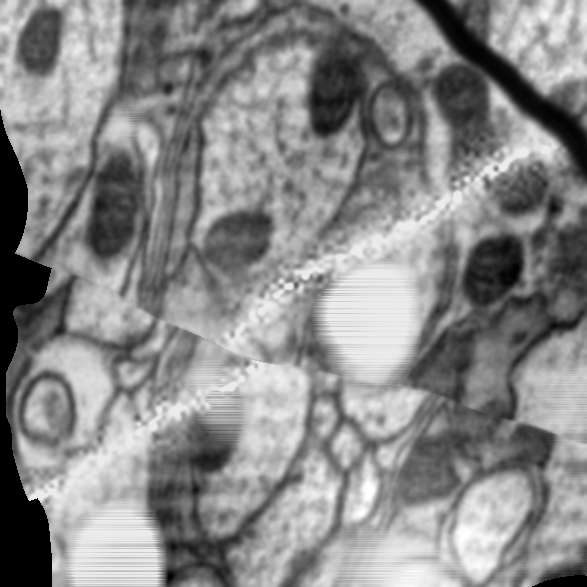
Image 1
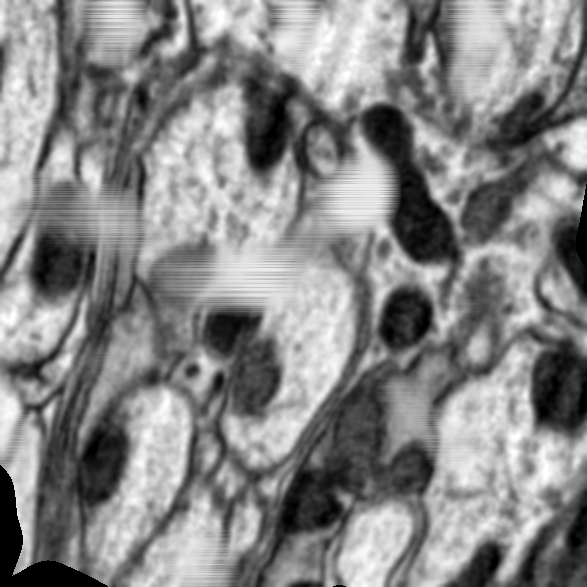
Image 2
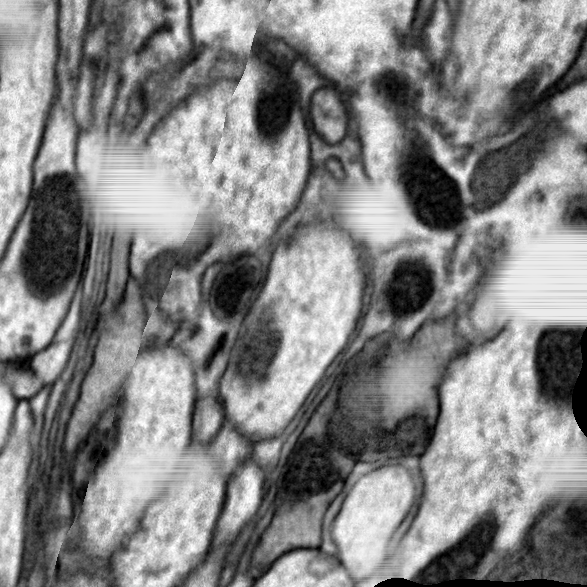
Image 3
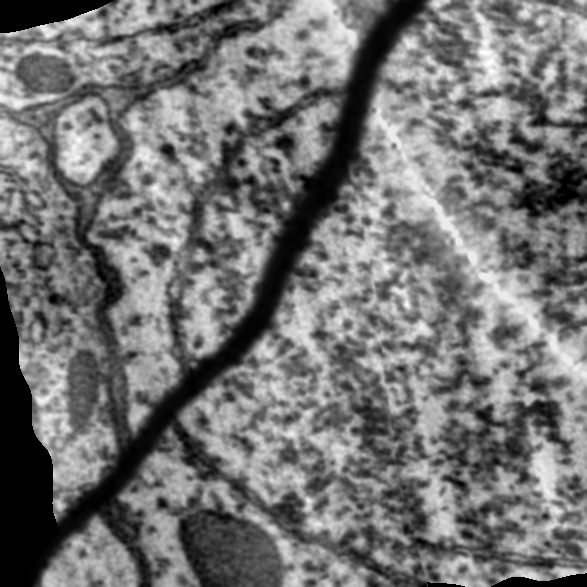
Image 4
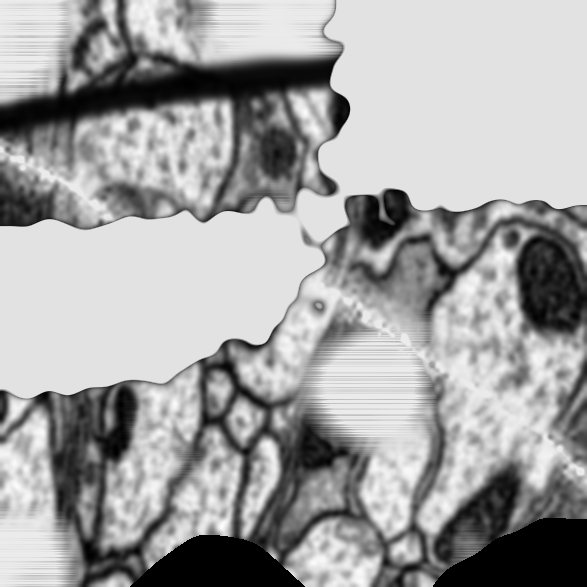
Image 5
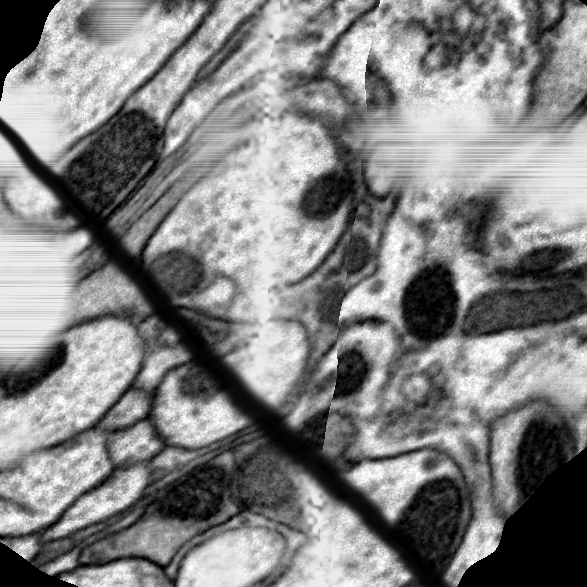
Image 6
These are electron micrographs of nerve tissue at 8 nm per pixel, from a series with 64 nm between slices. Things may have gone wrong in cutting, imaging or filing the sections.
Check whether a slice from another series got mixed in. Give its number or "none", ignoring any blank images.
4

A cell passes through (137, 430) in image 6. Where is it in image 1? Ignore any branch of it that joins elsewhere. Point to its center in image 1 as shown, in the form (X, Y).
(348, 443)

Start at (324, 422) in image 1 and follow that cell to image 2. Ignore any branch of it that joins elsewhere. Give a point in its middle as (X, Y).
(209, 449)

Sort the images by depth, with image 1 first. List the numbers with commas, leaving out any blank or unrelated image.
1, 2, 3, 5, 6

